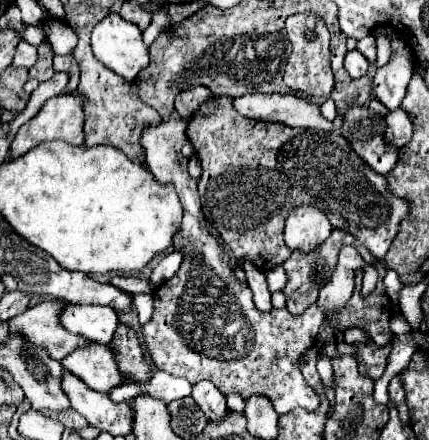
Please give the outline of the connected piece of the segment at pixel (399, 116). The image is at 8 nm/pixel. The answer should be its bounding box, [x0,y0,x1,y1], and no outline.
[382,108,412,148]

